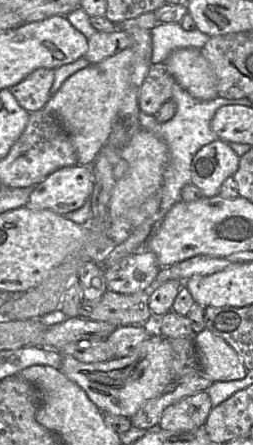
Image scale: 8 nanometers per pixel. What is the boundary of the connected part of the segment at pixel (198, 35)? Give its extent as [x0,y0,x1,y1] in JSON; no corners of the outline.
[152,23,211,63]

